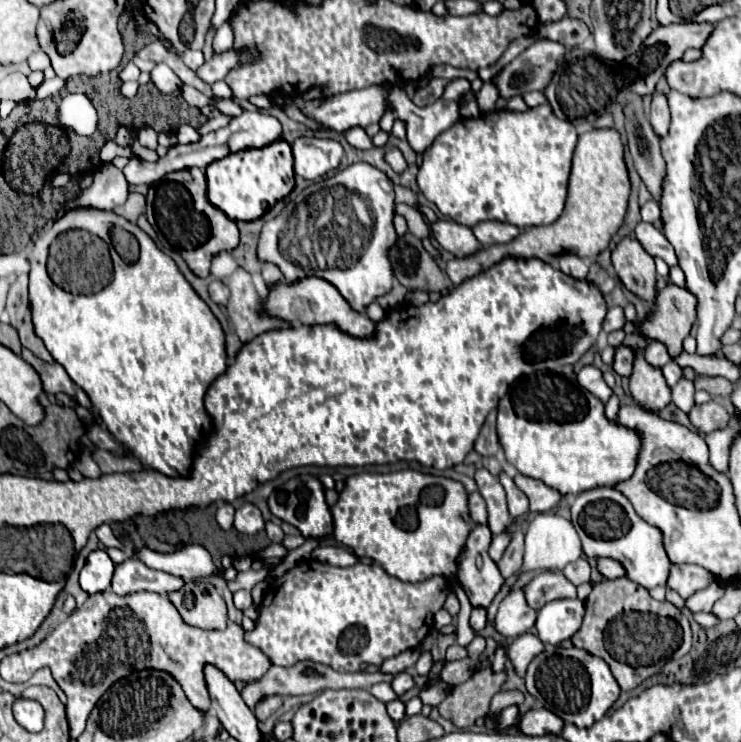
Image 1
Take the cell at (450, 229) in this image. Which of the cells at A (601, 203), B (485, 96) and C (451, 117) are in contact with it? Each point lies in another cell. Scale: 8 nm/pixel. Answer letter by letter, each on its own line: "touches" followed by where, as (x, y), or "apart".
A: touches (468, 255)
B: apart
C: apart

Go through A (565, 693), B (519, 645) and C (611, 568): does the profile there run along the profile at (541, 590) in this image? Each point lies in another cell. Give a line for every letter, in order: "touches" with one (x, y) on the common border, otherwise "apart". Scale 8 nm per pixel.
A: apart
B: apart
C: apart

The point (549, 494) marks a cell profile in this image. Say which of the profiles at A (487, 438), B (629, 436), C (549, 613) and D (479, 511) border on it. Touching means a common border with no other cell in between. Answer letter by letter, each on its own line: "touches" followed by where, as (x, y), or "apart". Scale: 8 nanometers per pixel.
A: apart
B: touches (542, 483)
C: apart
D: apart

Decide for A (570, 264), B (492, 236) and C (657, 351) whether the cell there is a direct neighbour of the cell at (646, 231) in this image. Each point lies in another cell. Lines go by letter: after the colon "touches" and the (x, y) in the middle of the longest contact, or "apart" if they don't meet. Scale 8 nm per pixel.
A: apart
B: apart
C: apart

